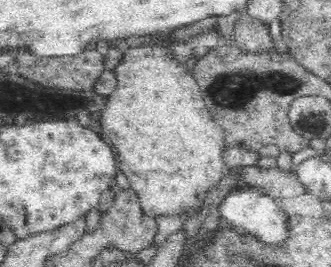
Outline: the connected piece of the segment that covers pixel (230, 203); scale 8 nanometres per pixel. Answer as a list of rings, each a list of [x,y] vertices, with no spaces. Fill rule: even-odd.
[[[240,184],[230,189],[218,205],[218,214],[220,214],[222,224],[244,229],[266,244],[280,244],[280,241],[284,241],[288,235],[288,230],[286,230],[288,214],[278,209],[275,198],[266,195],[254,185]]]

